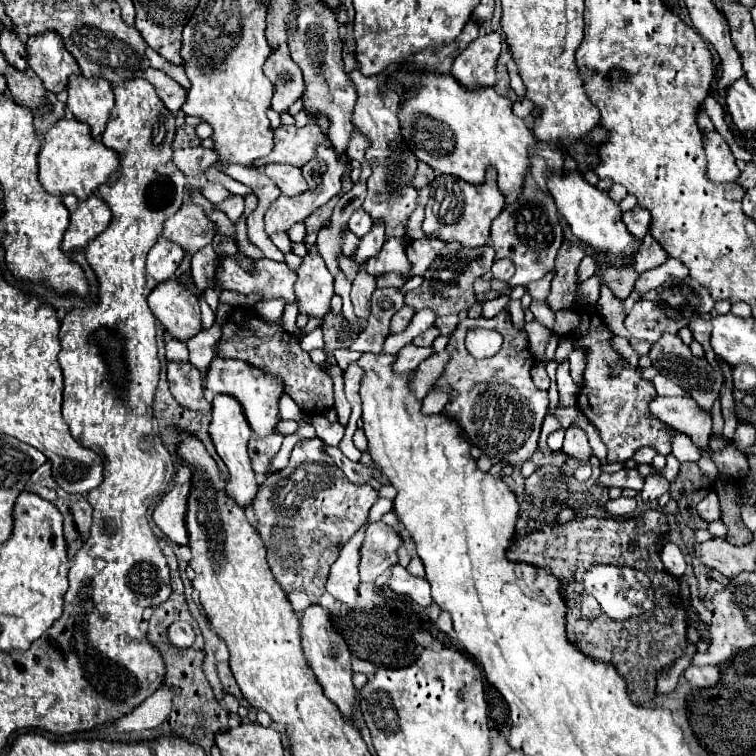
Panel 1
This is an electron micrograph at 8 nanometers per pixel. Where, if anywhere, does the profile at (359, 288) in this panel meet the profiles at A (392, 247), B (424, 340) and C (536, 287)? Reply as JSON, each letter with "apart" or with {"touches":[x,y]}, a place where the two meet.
{"A":{"touches":[368,271]},"B":"apart","C":"apart"}

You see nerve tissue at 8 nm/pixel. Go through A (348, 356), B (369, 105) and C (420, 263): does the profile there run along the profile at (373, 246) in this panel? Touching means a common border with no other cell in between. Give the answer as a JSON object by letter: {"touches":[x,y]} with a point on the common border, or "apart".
{"A":"apart","B":{"touches":[383,226]},"C":"apart"}

